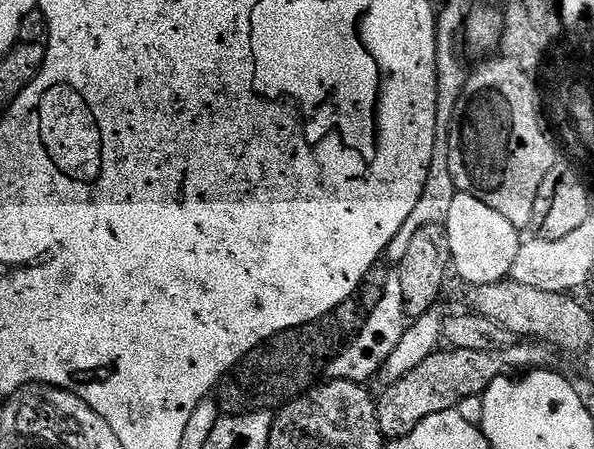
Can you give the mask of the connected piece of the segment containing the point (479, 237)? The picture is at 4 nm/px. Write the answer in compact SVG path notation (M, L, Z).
M457 191L446 227L452 251L451 267L468 286L496 284L499 280L511 277L522 236L518 229L506 222L506 218L502 218L502 214L498 214L498 210L490 210L486 202L474 198L468 192Z

